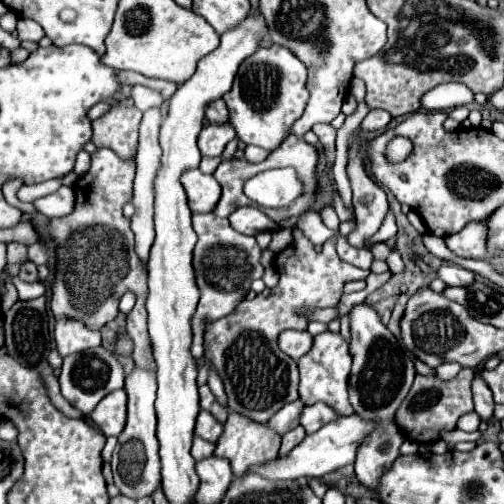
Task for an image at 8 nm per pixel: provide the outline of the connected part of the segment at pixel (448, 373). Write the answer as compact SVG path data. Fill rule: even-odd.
M445 363L445 365L437 367L437 375L441 379L453 379L459 371L461 371L461 365L457 365L457 363Z

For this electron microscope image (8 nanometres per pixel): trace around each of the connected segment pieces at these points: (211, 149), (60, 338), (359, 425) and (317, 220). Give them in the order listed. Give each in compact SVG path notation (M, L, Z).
M207 123L203 125L199 133L199 149L201 155L207 157L219 157L225 149L225 145L235 137L235 131L231 125L219 125L219 123Z
M57 321L55 325L55 341L61 357L91 349L101 345L101 333L85 329L85 325L77 321Z
M353 413L349 417L337 417L335 421L321 427L317 433L307 435L289 455L277 457L275 461L265 463L265 465L257 465L257 469L251 469L249 473L261 473L263 477L269 477L273 481L275 479L277 481L279 479L299 479L299 477L321 479L327 473L333 473L345 465L355 463L357 449L373 433L373 429L375 429L375 421L365 421L357 413Z
M309 211L299 215L295 227L299 227L303 231L303 235L313 241L315 245L323 245L329 237L335 235L335 231L331 231L329 227L325 227L325 223L321 221L321 215L317 211Z

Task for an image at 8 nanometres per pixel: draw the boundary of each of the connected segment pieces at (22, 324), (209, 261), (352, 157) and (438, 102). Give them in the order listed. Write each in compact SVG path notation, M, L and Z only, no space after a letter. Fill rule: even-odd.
M39 297L39 299L33 299L33 301L17 301L5 315L3 315L3 321L5 321L5 347L7 347L7 353L17 361L21 363L23 367L33 367L37 369L37 373L41 375L41 379L45 381L45 389L47 389L47 395L51 399L51 403L63 411L67 417L75 417L75 419L85 419L81 413L77 413L77 409L73 409L63 397L61 397L61 391L59 391L59 381L57 377L53 375L53 369L49 367L47 363L47 355L49 355L49 329L47 329L47 299L45 297Z
M197 213L193 215L193 229L199 235L197 247L195 247L195 273L197 273L197 285L201 291L201 299L197 305L197 311L193 315L193 345L191 353L195 359L204 357L204 332L209 321L217 321L225 315L229 315L247 295L251 281L257 277L257 267L259 267L259 277L263 275L263 265L261 265L261 247L257 245L255 237L243 235L235 231L227 219L215 217L213 213Z
M357 145L349 149L347 165L347 175L353 189L353 209L357 229L351 235L347 235L347 243L355 247L365 247L365 241L381 227L389 211L389 203L385 191L371 177L367 177L363 161L357 155L357 149L359 149Z
M449 82L423 95L421 107L427 111L445 111L475 102L474 93L461 83Z

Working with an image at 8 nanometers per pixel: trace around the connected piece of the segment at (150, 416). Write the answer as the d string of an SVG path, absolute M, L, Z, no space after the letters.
M135 367L129 377L125 377L125 391L129 397L127 403L127 425L119 435L117 449L113 451L113 475L115 485L119 487L121 495L131 499L149 497L161 485L161 463L159 463L159 445L155 437L155 391L157 381L153 371L145 371Z

